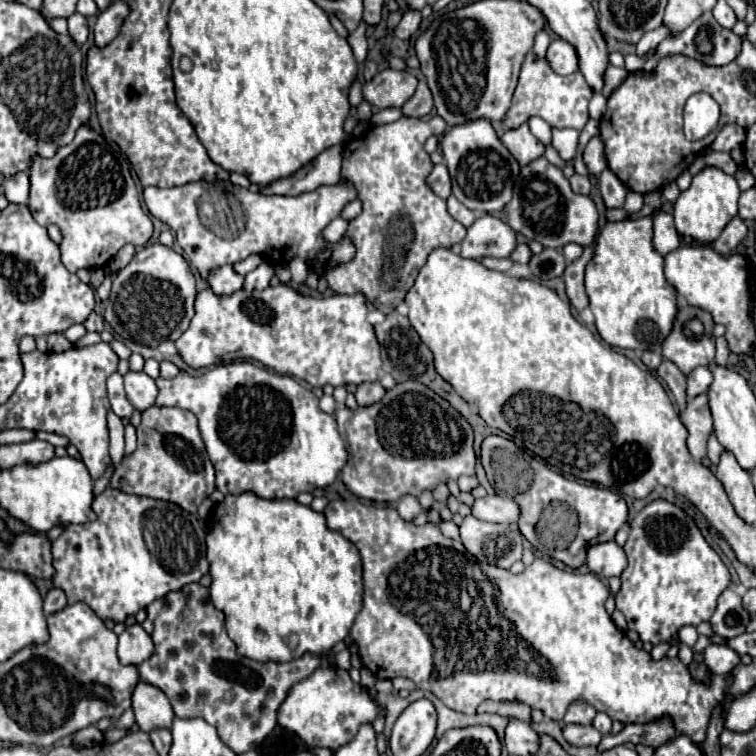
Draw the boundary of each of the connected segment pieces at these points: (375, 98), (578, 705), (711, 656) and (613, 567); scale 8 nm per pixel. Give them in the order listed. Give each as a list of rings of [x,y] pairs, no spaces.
[[[385,69],[363,85],[363,99],[377,109],[403,107],[403,103],[415,93],[417,77],[407,71]]]
[[[583,699],[573,701],[563,717],[565,723],[581,723],[581,725],[591,725],[591,719],[595,717],[595,707]]]
[[[711,643],[703,651],[703,659],[709,671],[715,675],[727,675],[739,663],[739,655],[735,651],[731,651],[727,645],[715,645],[715,643]]]
[[[605,541],[589,545],[585,563],[591,569],[591,573],[599,577],[613,577],[621,575],[623,567],[627,565],[627,557],[625,551],[615,541]]]

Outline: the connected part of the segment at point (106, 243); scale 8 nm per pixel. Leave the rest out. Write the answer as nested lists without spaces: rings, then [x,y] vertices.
[[[81,127],[71,145],[61,147],[53,159],[35,159],[29,169],[31,179],[31,197],[29,209],[39,225],[57,225],[61,229],[61,261],[75,273],[77,269],[97,269],[105,267],[109,259],[127,243],[143,247],[153,235],[153,223],[149,215],[141,209],[135,181],[129,171],[129,161],[123,153],[115,151],[99,133],[89,127]]]

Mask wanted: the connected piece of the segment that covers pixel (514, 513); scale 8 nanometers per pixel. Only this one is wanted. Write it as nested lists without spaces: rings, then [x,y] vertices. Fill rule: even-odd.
[[[487,495],[475,499],[471,513],[477,519],[491,521],[491,523],[515,523],[519,517],[519,507],[513,499],[505,499],[501,495]]]

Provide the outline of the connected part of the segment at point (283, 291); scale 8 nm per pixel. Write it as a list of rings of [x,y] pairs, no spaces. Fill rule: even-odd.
[[[279,283],[263,291],[243,293],[243,289],[231,295],[215,295],[213,289],[201,289],[195,299],[195,317],[189,329],[175,341],[181,359],[193,367],[209,367],[217,363],[231,363],[235,359],[255,359],[279,375],[291,375],[307,381],[313,387],[323,385],[359,385],[375,381],[379,377],[381,345],[377,341],[373,325],[367,321],[367,299],[363,293],[353,295],[321,295],[311,297],[295,291],[293,287]]]

